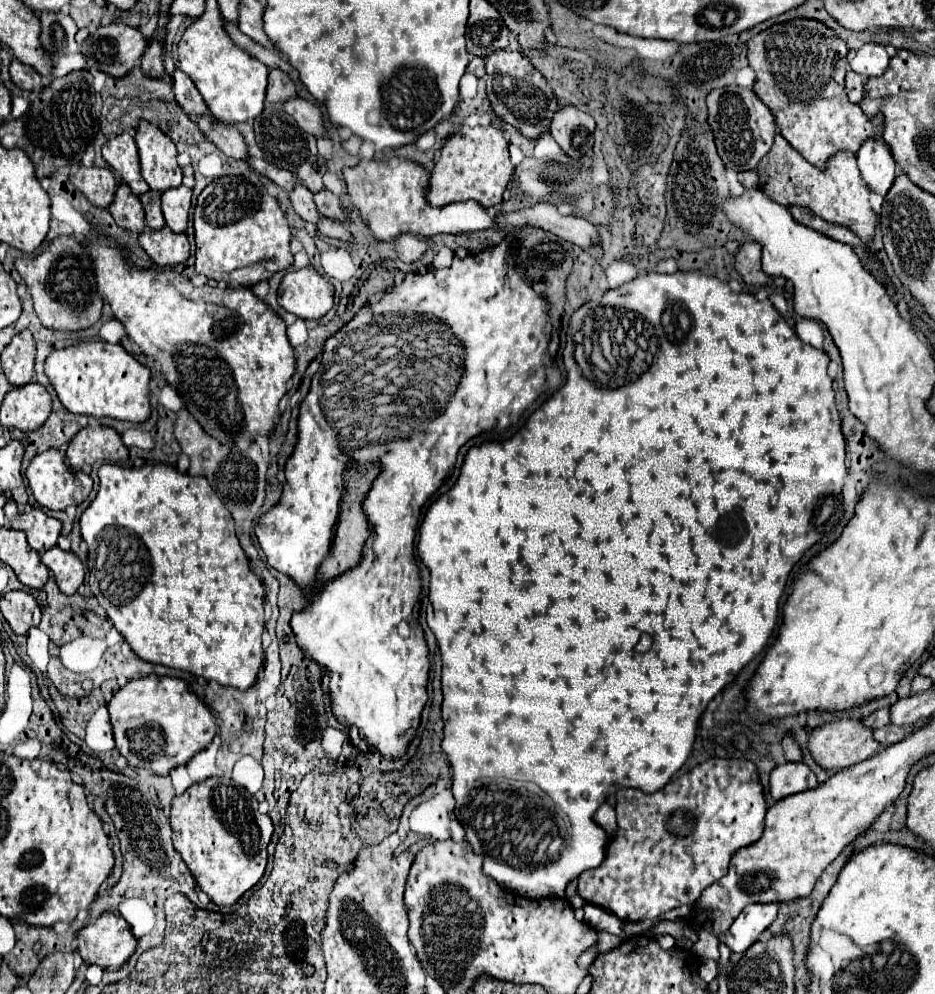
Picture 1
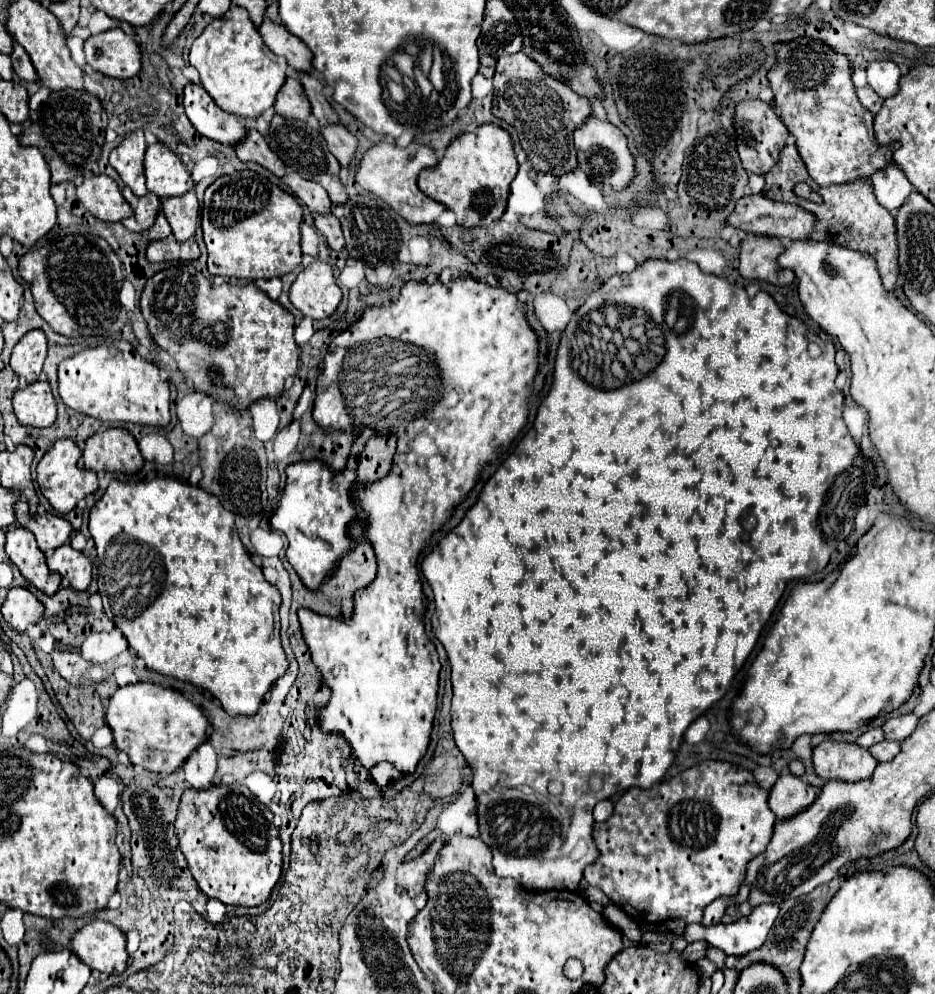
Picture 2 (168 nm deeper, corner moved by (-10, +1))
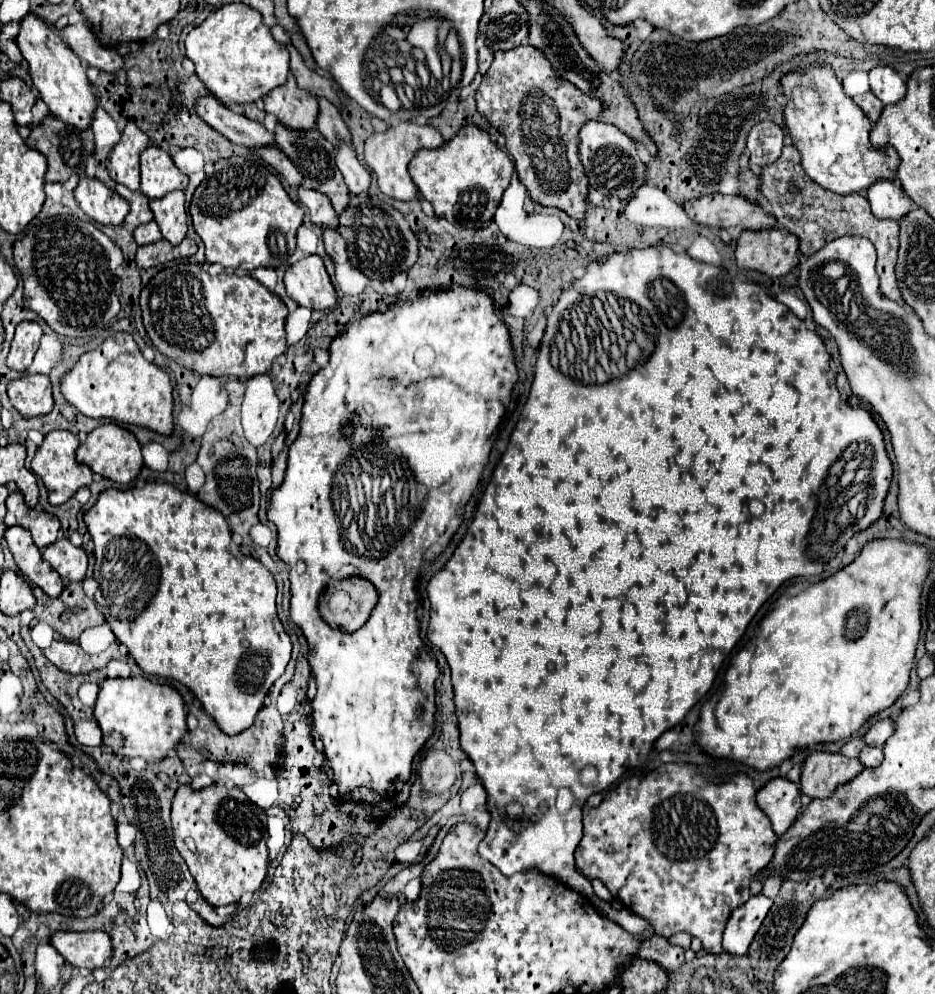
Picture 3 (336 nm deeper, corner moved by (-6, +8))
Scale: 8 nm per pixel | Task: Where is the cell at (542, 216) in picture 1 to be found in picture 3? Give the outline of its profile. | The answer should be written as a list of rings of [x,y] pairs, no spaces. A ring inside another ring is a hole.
[[[404,121],[404,123],[398,123],[396,127],[390,127],[384,133],[370,135],[366,139],[366,143],[364,143],[364,149],[366,149],[364,161],[366,161],[368,169],[372,173],[376,173],[378,187],[380,187],[380,191],[384,195],[394,197],[398,201],[412,201],[412,199],[418,199],[418,189],[416,189],[416,185],[412,183],[412,179],[408,175],[408,163],[410,163],[410,159],[420,149],[440,147],[442,143],[444,143],[442,135],[436,129],[432,129],[430,125],[414,125],[412,121]]]

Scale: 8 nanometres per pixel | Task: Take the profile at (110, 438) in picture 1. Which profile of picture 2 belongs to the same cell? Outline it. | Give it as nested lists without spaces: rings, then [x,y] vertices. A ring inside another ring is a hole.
[[[108,428],[96,432],[86,440],[86,448],[78,462],[80,468],[92,472],[118,472],[136,474],[144,466],[144,458],[138,450],[138,442],[124,428]]]

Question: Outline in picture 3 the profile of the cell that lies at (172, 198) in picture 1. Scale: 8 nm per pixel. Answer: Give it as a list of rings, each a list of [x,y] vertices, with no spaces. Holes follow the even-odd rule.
[[[172,191],[160,199],[152,199],[150,209],[164,239],[168,239],[172,245],[178,245],[186,237],[188,229],[184,191]]]

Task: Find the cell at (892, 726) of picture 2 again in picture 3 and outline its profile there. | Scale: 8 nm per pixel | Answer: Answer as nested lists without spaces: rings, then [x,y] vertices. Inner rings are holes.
[[[888,717],[888,719],[882,719],[882,721],[876,721],[868,731],[866,731],[866,745],[876,745],[876,747],[882,747],[886,743],[886,739],[892,735],[894,731],[894,721]]]

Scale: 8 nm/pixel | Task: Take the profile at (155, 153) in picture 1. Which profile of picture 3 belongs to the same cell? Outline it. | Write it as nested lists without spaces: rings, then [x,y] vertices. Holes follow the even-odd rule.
[[[150,145],[140,155],[142,185],[140,191],[150,199],[158,199],[176,189],[186,189],[188,177],[176,167],[172,157],[158,145]]]

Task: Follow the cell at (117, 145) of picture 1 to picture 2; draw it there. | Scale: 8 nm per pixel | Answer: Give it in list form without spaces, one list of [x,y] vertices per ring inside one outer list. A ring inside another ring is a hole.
[[[134,130],[124,138],[124,142],[110,152],[110,166],[120,174],[122,182],[136,194],[144,196],[146,190],[146,178],[144,178],[144,152],[146,152],[146,140],[142,130]]]

